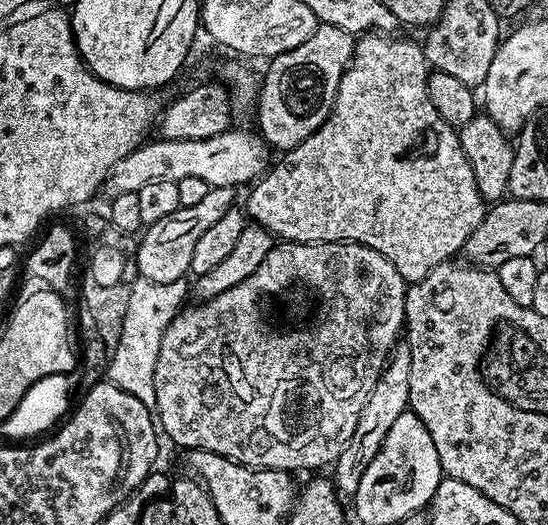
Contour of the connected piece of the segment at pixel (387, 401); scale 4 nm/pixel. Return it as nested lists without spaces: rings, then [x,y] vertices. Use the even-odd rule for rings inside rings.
[[[397,341],[393,351],[388,356],[384,371],[378,376],[366,404],[362,408],[362,416],[358,416],[358,424],[354,427],[354,436],[342,448],[342,452],[330,470],[330,478],[336,487],[336,495],[341,500],[355,499],[358,484],[362,484],[362,475],[370,468],[370,460],[378,456],[382,444],[386,440],[386,432],[394,425],[394,420],[402,416],[408,409],[410,396],[410,348],[407,341]]]

